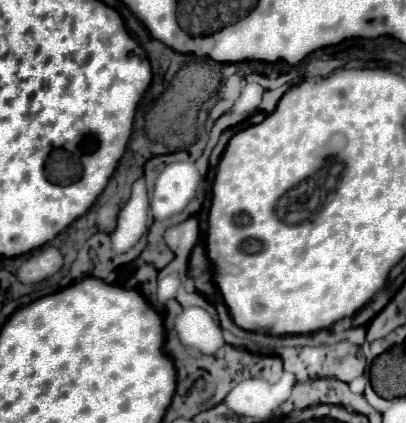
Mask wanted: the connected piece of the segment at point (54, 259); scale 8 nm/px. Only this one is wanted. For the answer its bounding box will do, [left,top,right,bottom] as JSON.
[17,246,63,284]

